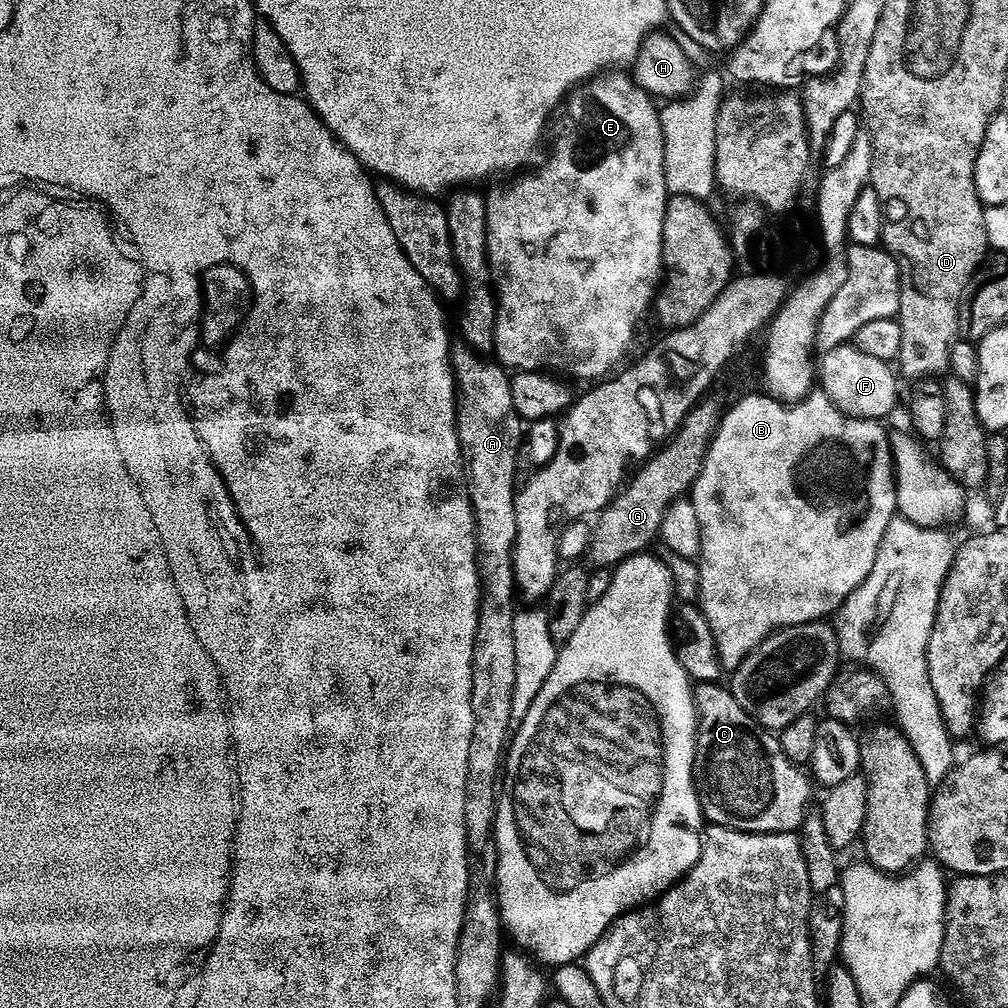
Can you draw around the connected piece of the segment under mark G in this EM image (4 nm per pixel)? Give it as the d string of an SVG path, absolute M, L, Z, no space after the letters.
M704 398L689 413L688 417L682 422L675 436L663 445L653 455L647 464L643 465L627 481L626 487L617 495L616 499L599 513L592 530L592 547L590 549L590 560L593 560L600 568L615 569L624 563L631 556L639 556L647 553L652 543L657 543L660 531L663 526L663 519L667 512L677 500L685 499L691 493L693 486L698 482L702 474L702 466L706 462L706 454L714 442L716 432L720 428L720 421L723 420L726 411L725 405L720 405L716 400Z

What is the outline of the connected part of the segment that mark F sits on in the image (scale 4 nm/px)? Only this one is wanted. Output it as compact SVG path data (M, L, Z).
M851 343L823 353L822 359L818 364L819 383L820 380L824 383L821 384L823 391L843 412L881 421L895 410L900 388L896 385L897 373L889 361L871 357Z

